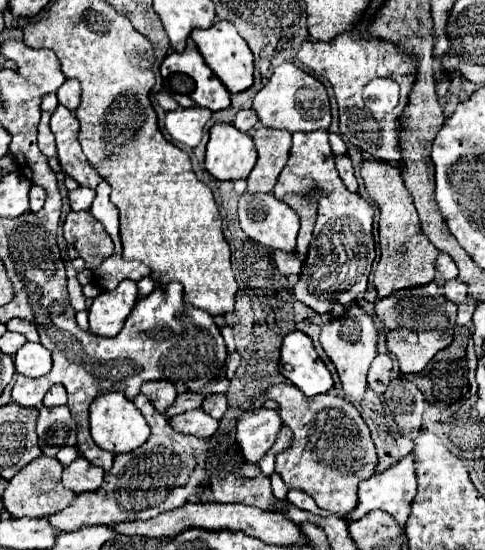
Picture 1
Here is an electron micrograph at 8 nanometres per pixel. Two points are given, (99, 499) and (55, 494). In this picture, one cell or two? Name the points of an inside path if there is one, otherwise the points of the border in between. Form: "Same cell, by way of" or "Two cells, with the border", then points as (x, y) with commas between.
Two cells, with the border (47, 517), (52, 516), (52, 514), (57, 514), (58, 512), (63, 512), (72, 503), (72, 500), (74, 500), (74, 498), (77, 495)

